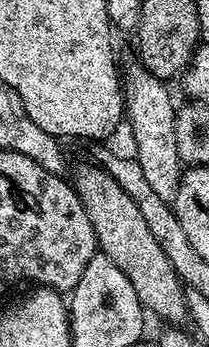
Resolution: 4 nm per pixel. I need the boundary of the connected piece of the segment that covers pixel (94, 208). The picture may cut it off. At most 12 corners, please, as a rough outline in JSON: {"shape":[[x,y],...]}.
{"shape":[[99,164],[75,167],[105,254],[152,317],[185,322],[186,287],[135,200]]}

